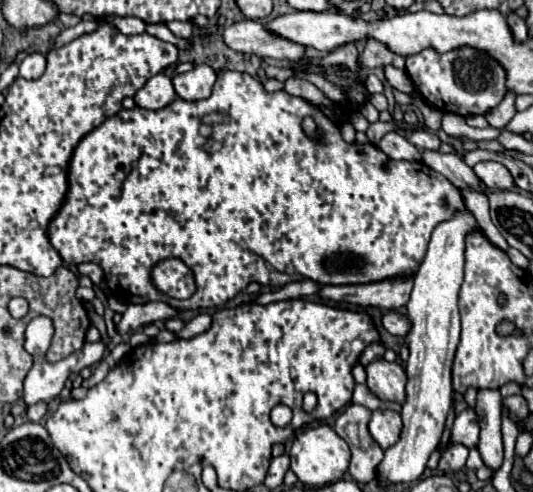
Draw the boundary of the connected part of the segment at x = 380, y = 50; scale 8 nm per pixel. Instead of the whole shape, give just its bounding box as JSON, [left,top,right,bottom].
[360,39,404,69]

